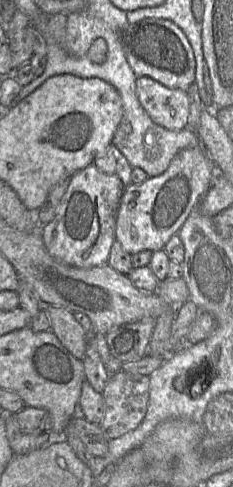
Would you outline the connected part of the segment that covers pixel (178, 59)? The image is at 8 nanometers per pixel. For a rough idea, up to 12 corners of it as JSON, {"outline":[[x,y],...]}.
{"outline":[[146,18],[120,30],[137,77],[187,91],[193,49],[179,26]]}

